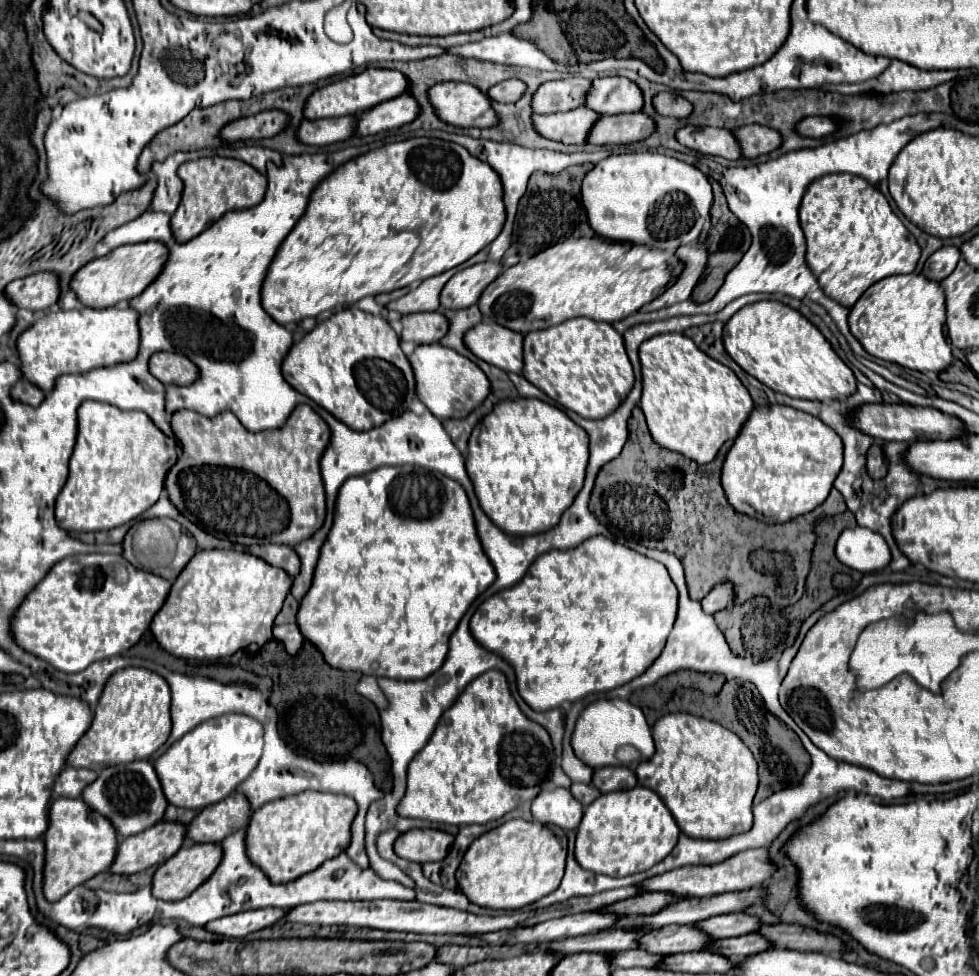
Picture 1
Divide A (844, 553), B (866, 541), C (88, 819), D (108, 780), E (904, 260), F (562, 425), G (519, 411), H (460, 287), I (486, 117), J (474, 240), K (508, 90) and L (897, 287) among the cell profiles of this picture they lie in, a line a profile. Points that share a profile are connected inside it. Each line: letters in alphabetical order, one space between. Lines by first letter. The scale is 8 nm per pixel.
A B
C
D
E
F G
H
I
J
K
L

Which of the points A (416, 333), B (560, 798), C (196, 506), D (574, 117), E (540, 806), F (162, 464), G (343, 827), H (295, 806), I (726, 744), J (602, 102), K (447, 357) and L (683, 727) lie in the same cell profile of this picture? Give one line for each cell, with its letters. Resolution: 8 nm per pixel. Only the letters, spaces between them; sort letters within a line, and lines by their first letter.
A
B E
C
D
F
G H
I L
J
K

